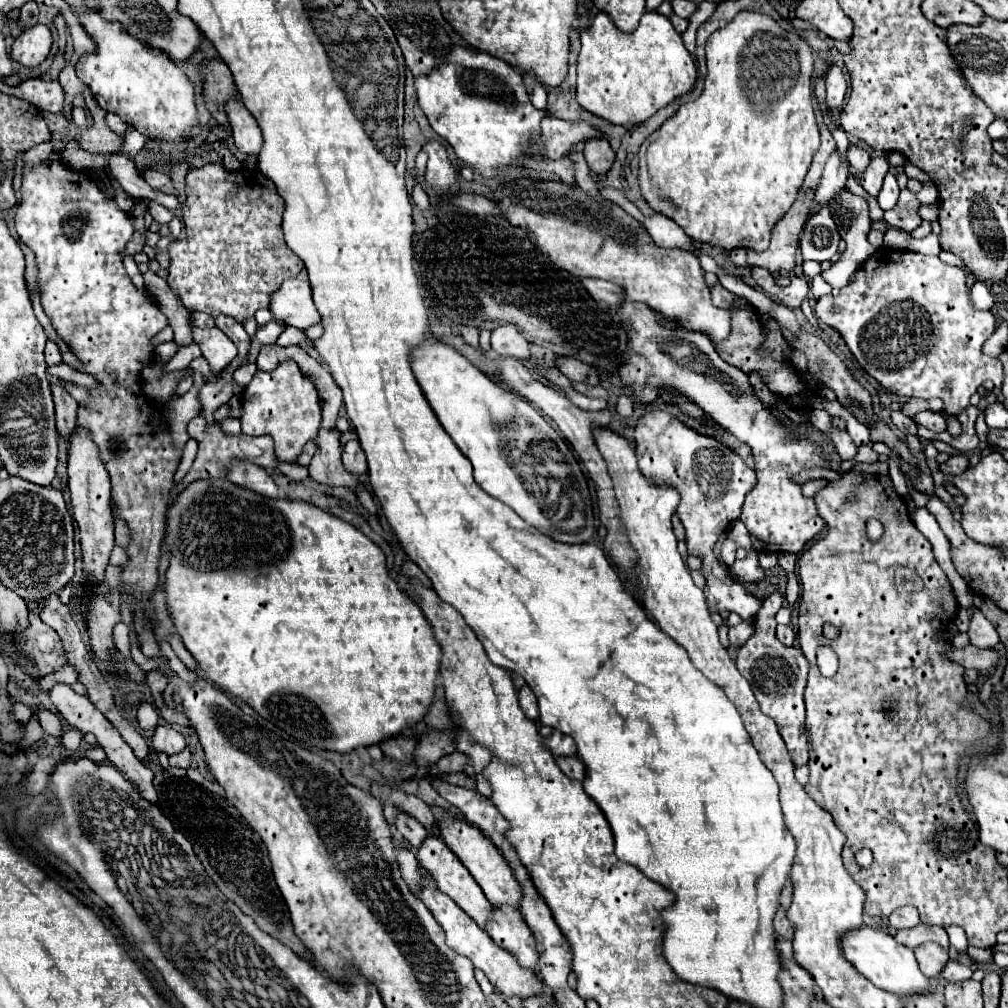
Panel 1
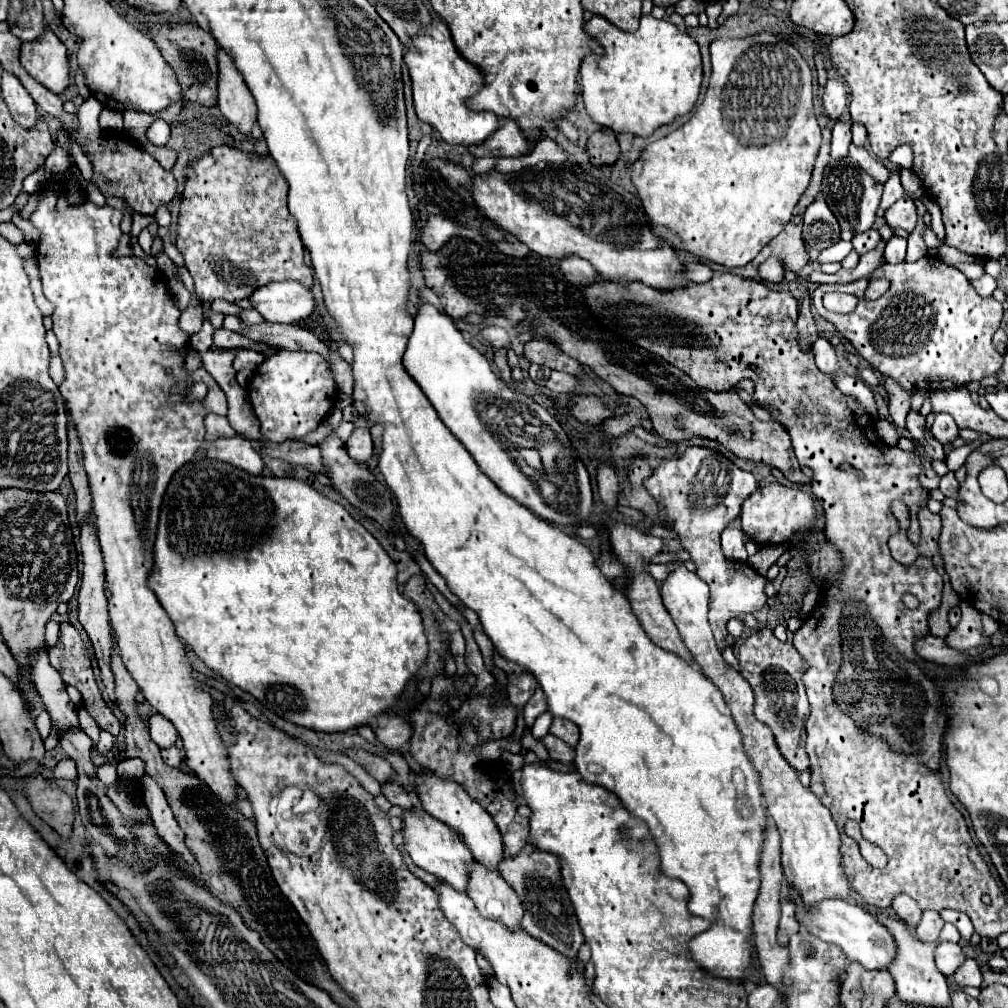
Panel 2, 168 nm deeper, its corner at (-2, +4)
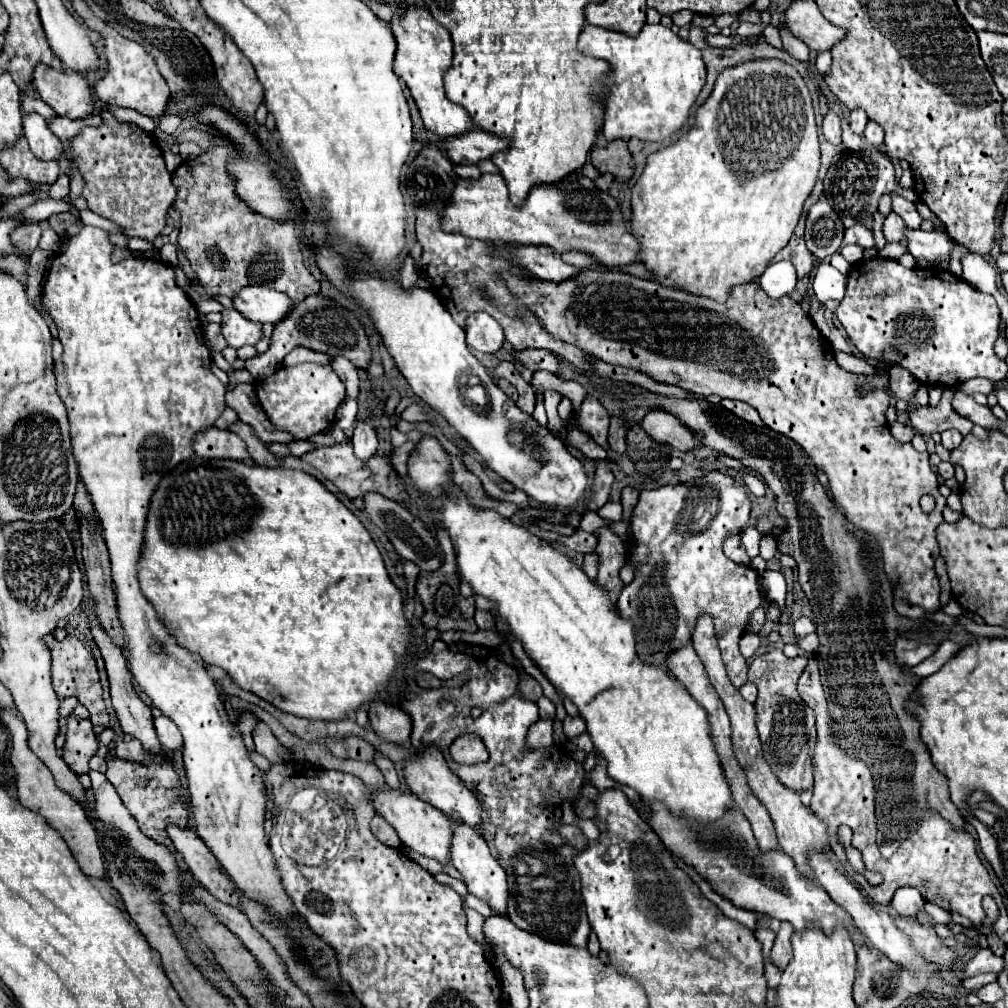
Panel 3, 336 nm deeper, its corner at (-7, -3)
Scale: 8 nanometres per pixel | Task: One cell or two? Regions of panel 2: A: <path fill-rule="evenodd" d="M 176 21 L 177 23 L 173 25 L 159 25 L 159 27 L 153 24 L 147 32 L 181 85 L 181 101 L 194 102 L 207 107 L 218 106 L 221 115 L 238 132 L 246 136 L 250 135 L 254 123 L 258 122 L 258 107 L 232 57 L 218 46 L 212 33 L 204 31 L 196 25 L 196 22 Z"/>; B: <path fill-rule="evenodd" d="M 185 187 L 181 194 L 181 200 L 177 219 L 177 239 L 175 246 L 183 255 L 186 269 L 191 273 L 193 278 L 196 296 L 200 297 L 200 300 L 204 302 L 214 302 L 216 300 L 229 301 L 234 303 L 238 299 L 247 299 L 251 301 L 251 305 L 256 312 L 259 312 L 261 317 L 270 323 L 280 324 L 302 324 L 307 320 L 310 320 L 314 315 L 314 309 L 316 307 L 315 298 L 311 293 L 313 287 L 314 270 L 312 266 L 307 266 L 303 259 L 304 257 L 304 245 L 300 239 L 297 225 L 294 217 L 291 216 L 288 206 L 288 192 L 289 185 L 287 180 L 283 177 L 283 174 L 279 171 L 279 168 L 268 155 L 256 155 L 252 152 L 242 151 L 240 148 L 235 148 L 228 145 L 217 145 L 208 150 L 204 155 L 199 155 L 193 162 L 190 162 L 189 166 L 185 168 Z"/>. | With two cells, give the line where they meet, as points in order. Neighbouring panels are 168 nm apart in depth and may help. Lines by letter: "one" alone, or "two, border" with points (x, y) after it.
A: two, border (219, 47), (215, 56), (217, 64), (216, 105)
B: two, border (310, 289), (296, 280), (271, 281), (258, 287), (248, 298)

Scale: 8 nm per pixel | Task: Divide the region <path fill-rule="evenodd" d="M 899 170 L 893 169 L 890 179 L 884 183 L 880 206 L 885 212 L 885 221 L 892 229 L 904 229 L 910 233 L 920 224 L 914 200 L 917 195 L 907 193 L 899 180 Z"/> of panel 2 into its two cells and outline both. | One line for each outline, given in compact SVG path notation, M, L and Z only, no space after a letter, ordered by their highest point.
M893 169L890 179L888 179L886 183L884 183L883 195L880 202L880 206L884 210L889 209L891 205L894 205L896 201L903 197L908 196L909 198L912 198L912 200L915 200L917 198L917 195L915 194L908 195L907 191L905 191L905 189L903 188L899 177L899 170Z
M908 196L903 197L891 205L885 212L885 221L892 229L904 229L910 233L920 224L917 215L917 207L915 202Z

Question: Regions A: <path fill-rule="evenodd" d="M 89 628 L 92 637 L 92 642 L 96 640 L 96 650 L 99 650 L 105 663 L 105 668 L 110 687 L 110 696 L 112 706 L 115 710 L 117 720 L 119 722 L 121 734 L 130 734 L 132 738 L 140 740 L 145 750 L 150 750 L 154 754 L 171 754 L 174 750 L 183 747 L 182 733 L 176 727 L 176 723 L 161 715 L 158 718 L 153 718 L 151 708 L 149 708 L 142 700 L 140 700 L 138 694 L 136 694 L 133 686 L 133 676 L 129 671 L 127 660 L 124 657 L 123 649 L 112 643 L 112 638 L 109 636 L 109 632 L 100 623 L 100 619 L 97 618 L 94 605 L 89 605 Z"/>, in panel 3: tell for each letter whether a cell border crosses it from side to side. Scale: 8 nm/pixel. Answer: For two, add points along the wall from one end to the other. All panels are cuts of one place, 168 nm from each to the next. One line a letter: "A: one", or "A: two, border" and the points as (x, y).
A: two, border (155, 718), (152, 721), (154, 731), (161, 748), (165, 752)

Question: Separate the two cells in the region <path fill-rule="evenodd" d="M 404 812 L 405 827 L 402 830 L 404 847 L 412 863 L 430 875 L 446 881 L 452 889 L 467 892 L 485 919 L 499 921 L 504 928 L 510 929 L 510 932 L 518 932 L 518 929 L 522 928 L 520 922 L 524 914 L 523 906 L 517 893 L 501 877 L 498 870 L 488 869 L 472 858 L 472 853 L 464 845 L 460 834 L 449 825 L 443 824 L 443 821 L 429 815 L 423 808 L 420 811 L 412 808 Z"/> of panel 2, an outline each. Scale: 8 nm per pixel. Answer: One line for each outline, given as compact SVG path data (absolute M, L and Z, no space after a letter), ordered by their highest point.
M421 808L420 811L412 809L404 811L402 834L405 842L404 847L409 853L412 863L432 876L446 881L452 889L466 892L468 880L470 880L469 860L472 858L471 851L464 845L464 841L454 829L443 824L427 811Z
M470 858L470 880L467 883L467 895L482 917L499 921L510 932L521 929L520 922L523 918L523 906L511 885L501 877L498 870L491 870Z

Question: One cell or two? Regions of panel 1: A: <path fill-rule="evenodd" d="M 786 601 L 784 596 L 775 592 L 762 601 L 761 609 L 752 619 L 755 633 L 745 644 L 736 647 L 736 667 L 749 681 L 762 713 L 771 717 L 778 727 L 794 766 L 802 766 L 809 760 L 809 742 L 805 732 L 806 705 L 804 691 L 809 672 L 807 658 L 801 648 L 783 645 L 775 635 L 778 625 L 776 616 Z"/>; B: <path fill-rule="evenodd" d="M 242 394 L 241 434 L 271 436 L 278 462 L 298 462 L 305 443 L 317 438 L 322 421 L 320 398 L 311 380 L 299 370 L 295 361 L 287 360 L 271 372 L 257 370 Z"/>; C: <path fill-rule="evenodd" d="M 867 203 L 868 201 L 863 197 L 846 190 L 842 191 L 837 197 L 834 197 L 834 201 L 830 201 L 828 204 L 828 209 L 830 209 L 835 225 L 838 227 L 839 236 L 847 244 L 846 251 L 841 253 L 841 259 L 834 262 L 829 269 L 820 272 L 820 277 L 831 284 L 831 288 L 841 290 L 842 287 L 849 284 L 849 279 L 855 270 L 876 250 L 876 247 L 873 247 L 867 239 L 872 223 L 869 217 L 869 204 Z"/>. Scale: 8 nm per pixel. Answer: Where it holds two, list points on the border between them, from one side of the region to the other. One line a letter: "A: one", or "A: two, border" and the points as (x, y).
A: one
B: one
C: one

